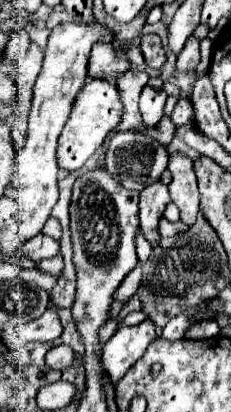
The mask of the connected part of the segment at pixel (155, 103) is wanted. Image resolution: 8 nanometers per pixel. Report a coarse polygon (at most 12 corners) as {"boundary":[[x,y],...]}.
{"boundary":[[146,85],[139,109],[146,127],[155,129],[163,117],[167,93]]}

